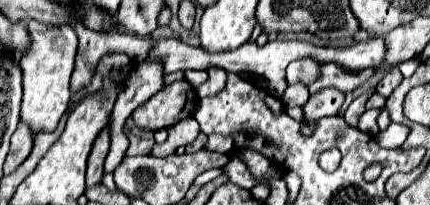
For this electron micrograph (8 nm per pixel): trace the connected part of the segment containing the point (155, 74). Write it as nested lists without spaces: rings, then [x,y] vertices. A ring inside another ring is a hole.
[[[140,63],[132,69],[130,77],[126,79],[124,87],[118,93],[112,111],[112,123],[110,123],[112,145],[104,163],[104,173],[112,173],[120,165],[120,159],[126,153],[128,139],[124,135],[124,121],[132,115],[132,111],[138,105],[142,105],[162,89],[162,77],[164,73],[160,71],[160,67],[156,67],[156,63]]]

